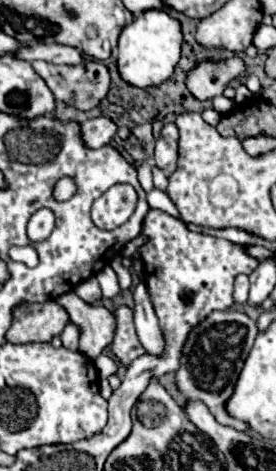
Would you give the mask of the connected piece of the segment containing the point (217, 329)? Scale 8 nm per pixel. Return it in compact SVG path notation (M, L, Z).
M237 310L213 312L199 326L195 326L195 330L191 330L187 344L183 348L181 366L177 370L177 386L181 388L187 400L205 402L219 422L223 422L225 426L233 426L241 432L249 430L249 426L245 422L239 422L237 418L231 418L227 410L223 410L223 402L227 402L231 390L235 388L239 370L243 368L243 362L249 356L255 336L257 324L247 314Z

